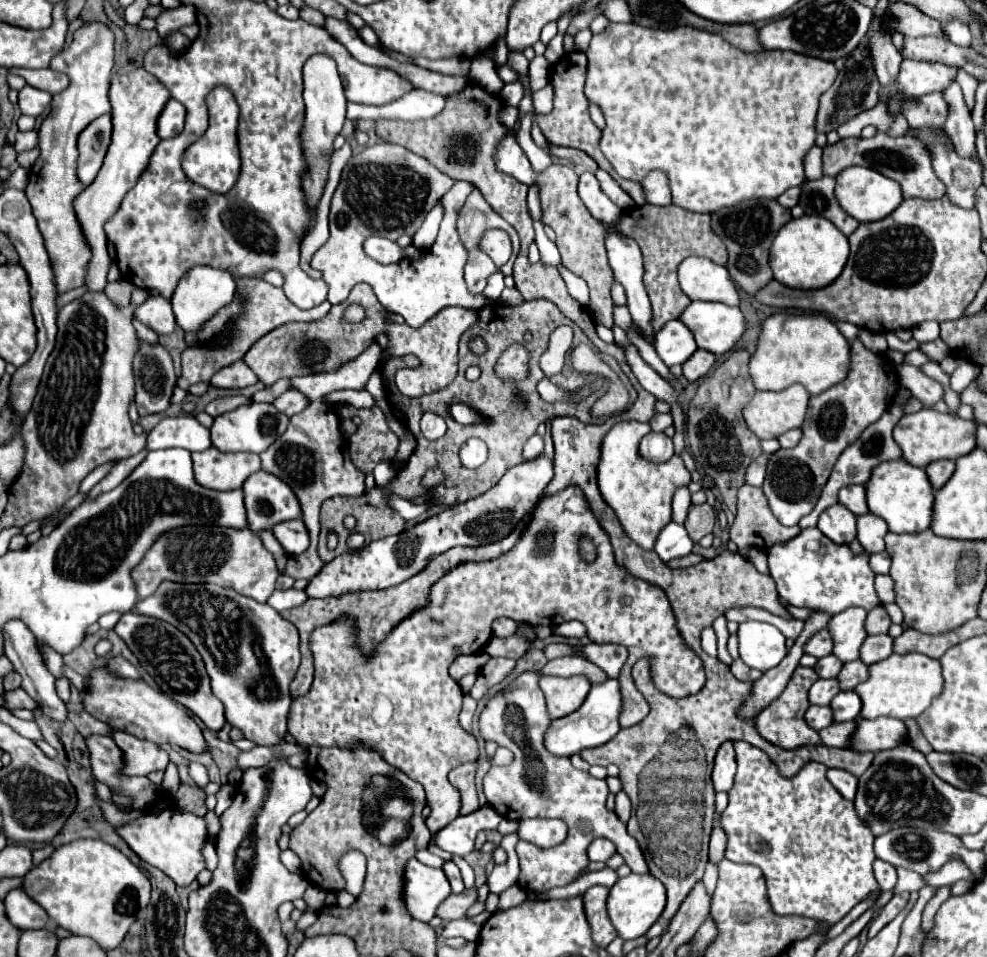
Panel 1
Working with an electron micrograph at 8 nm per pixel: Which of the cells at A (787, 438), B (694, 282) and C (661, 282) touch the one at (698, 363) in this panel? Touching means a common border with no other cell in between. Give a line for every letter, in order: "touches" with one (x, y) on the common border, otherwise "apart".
A: apart
B: apart
C: apart

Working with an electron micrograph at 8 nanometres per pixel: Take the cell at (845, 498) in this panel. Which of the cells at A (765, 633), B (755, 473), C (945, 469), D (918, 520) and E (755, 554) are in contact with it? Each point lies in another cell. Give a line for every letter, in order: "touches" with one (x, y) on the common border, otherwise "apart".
A: apart
B: apart
C: apart
D: touches (865, 498)
E: apart

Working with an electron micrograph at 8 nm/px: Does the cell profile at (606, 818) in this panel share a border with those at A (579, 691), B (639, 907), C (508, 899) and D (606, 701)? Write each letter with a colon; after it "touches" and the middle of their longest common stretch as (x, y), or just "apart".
A: touches (558, 676)
B: touches (640, 873)
C: touches (521, 888)
D: touches (546, 749)

